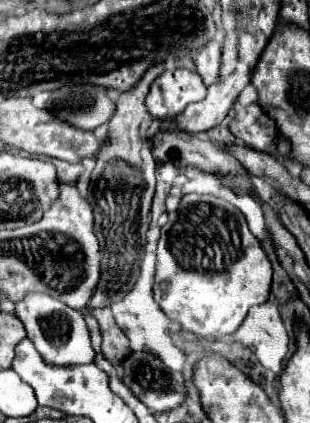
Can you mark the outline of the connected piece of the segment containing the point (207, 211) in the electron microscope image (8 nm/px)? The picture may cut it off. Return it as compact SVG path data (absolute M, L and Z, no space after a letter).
M183 195L179 209L161 227L155 301L173 321L199 337L221 339L235 333L247 311L269 299L271 275L267 253L249 231L245 215L221 197Z

